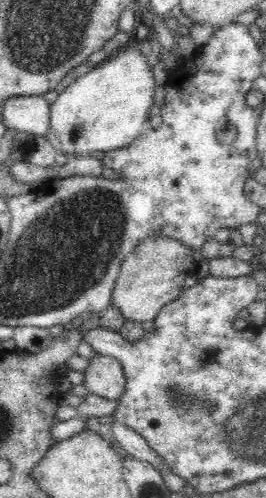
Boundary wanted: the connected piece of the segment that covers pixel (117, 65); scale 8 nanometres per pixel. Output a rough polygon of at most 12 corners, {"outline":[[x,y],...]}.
{"outline":[[124,46],[51,103],[46,136],[68,157],[126,147],[156,87]]}

